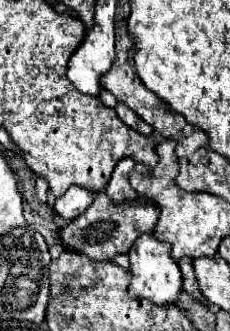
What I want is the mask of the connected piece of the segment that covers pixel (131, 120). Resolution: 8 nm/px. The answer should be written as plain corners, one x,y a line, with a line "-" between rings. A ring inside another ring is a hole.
117,103
115,111
117,111
119,119
121,119
127,127
131,127
131,129
135,129
135,131
141,131
143,135
151,135
151,133
153,133
153,127
147,125
143,119
139,119
139,115
135,115
125,103

